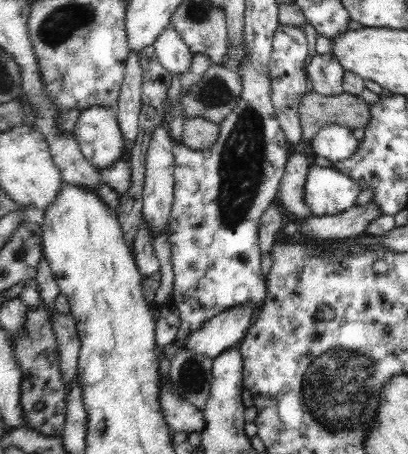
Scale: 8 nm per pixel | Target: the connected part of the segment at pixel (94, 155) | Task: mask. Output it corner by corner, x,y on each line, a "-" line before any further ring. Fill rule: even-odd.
92,105
78,115
73,137
82,155
95,168
121,158
123,141
115,109

